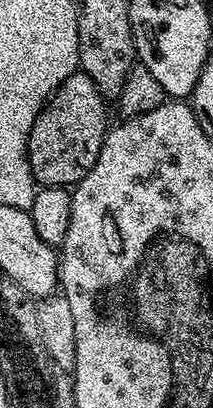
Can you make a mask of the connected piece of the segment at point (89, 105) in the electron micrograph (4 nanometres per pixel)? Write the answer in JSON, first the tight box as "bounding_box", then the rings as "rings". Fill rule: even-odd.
{"bounding_box":[29,72,111,188],"rings":[[[84,72],[67,76],[67,80],[59,84],[57,91],[49,97],[49,101],[39,112],[29,137],[29,167],[34,179],[41,186],[72,188],[83,180],[83,176],[87,176],[87,172],[99,156],[99,148],[103,148],[103,140],[111,126],[105,105],[107,105],[105,95],[97,87],[95,80],[91,80],[91,76],[87,76]]]}

